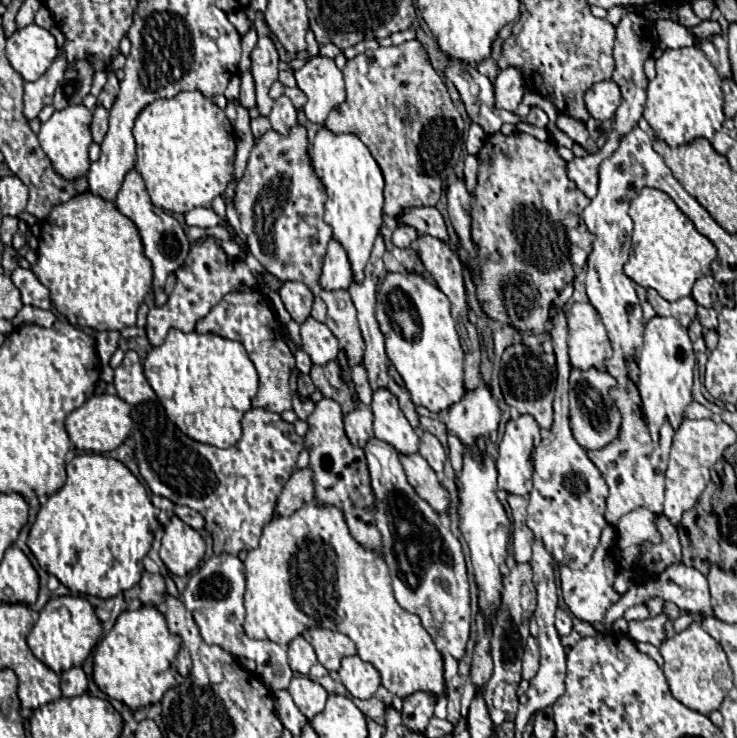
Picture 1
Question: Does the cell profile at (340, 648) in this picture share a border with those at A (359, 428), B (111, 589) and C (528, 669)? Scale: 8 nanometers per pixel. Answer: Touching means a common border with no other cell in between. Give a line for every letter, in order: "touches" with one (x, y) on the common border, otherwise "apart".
A: apart
B: apart
C: apart

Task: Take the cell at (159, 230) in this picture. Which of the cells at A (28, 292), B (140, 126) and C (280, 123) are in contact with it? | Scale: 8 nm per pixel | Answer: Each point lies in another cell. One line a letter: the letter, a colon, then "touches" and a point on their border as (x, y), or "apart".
A: apart
B: touches (150, 197)
C: apart

